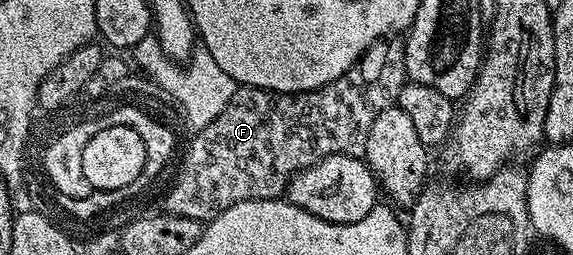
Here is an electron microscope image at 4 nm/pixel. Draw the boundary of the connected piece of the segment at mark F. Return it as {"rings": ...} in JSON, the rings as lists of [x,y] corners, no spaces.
{"rings":[[[392,35],[367,48],[359,56],[359,62],[349,67],[345,75],[319,89],[311,89],[308,93],[274,93],[272,89],[236,88],[225,111],[221,111],[213,123],[194,134],[195,138],[183,157],[179,178],[167,193],[166,212],[206,223],[221,211],[242,201],[273,201],[282,198],[286,194],[287,184],[296,173],[334,153],[366,158],[369,127],[373,127],[381,111],[392,108],[398,102],[401,87],[408,80],[404,42]]]}

